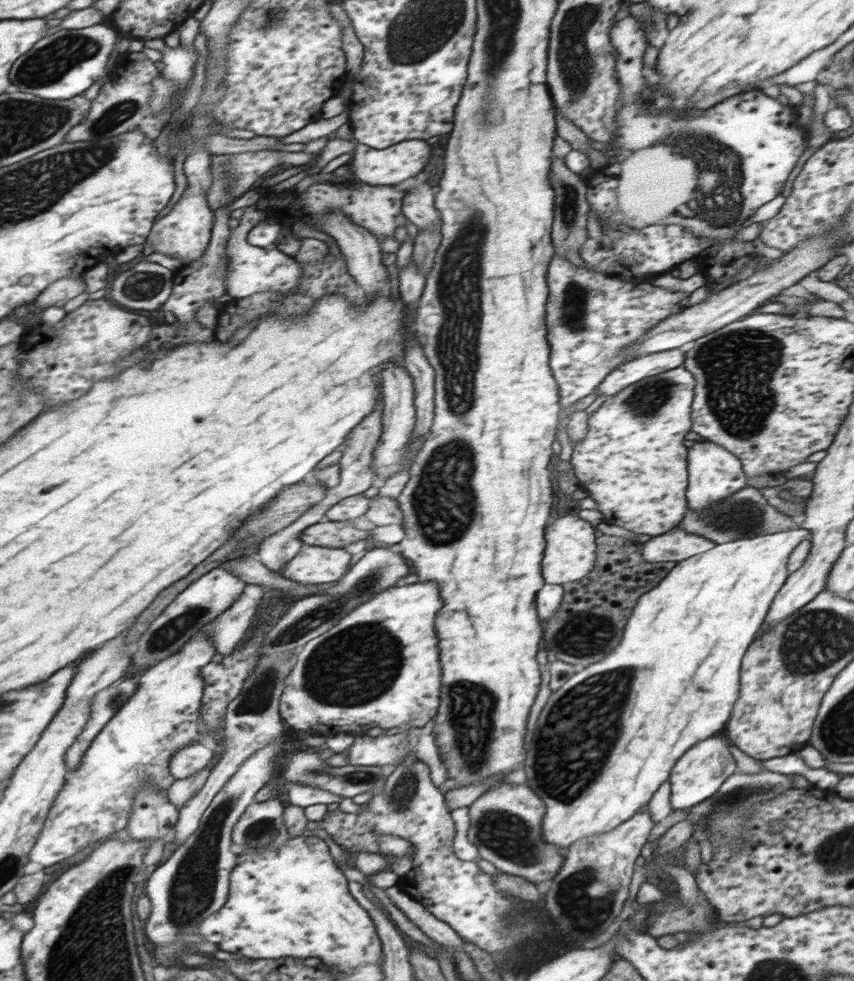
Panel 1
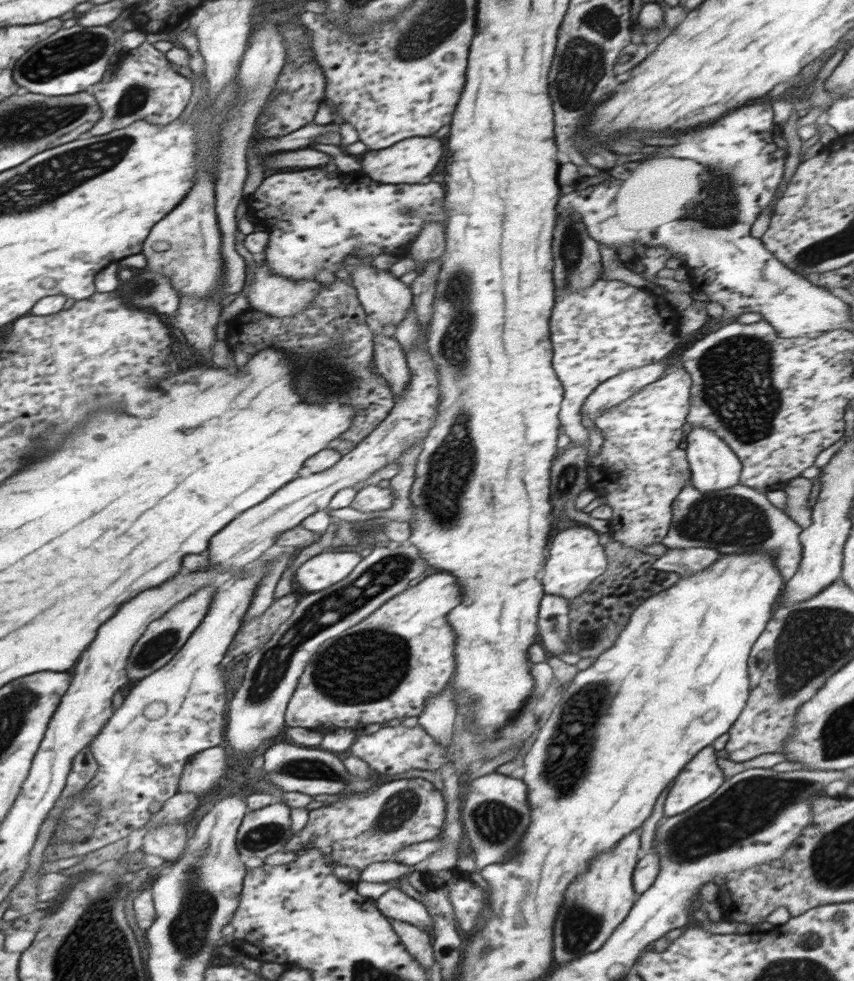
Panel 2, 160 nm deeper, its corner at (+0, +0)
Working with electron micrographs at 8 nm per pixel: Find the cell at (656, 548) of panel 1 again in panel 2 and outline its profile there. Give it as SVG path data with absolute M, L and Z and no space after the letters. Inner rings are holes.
M668 548L654 561L656 570L674 572L680 576L692 576L708 568L721 554L713 548Z

